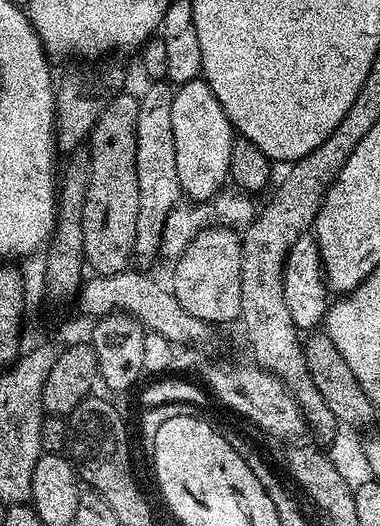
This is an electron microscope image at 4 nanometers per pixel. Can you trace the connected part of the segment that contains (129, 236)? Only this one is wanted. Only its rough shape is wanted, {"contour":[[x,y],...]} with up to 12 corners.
{"contour":[[123,91],[89,133],[83,261],[98,277],[135,254],[139,103]]}

